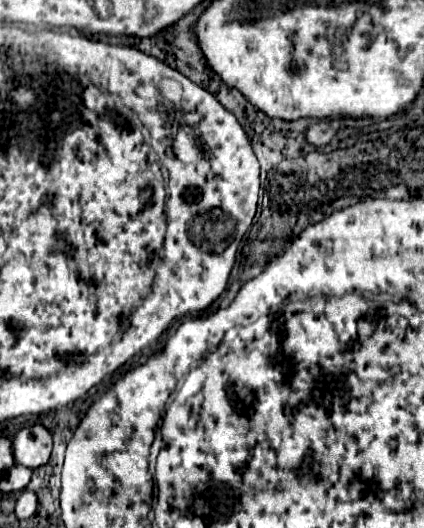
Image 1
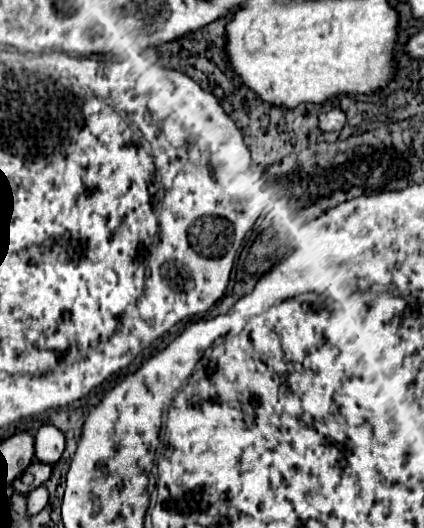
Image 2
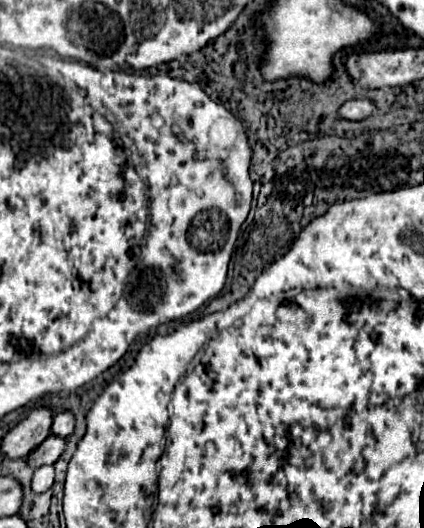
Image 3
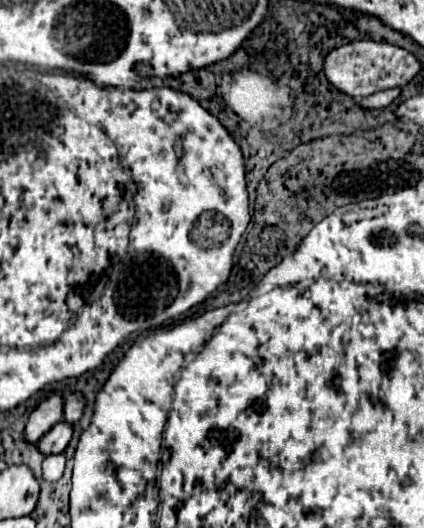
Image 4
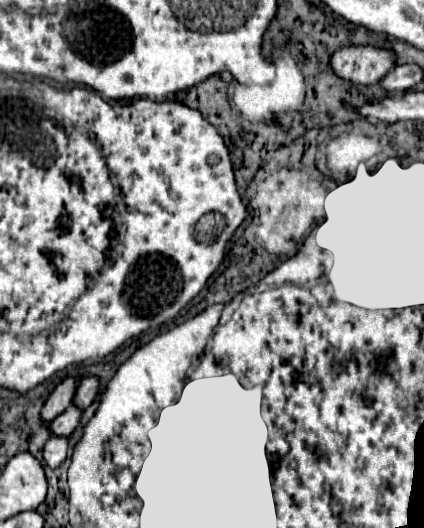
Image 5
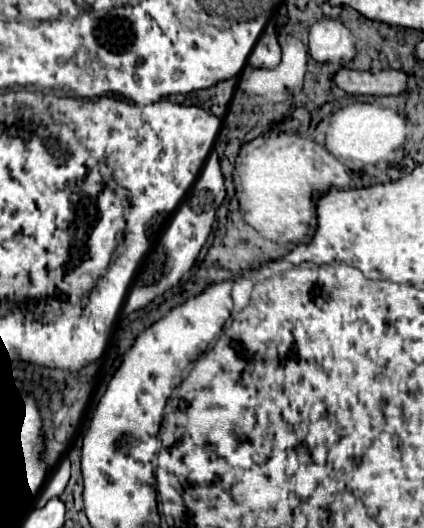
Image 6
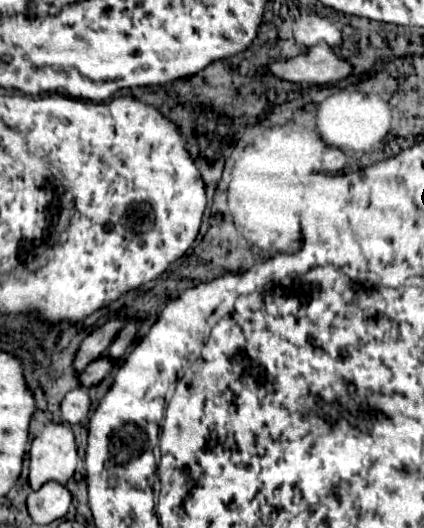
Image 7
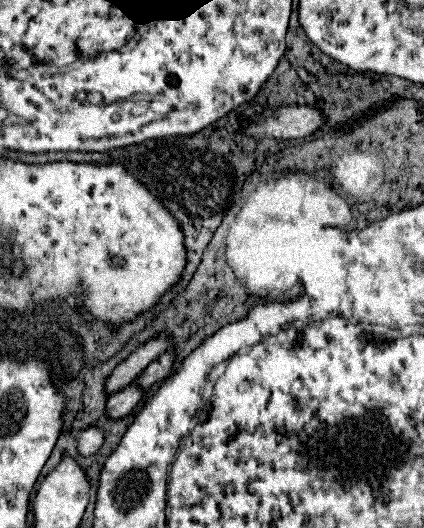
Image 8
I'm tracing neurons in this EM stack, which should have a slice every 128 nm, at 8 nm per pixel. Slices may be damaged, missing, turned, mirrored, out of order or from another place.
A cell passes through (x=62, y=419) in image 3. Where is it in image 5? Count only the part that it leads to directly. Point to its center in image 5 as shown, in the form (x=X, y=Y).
(x=86, y=393)

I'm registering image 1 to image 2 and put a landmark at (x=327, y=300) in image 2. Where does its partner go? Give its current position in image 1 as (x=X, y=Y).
(x=326, y=297)

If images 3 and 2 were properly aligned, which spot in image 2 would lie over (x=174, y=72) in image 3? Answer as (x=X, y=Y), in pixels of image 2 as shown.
(x=173, y=69)

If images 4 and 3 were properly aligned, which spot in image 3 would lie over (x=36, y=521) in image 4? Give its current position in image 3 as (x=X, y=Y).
(x=35, y=517)

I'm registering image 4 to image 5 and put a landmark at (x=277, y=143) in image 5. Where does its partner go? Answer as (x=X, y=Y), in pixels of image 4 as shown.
(x=275, y=151)

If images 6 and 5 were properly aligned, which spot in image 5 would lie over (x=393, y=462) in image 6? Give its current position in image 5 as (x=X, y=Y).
(x=375, y=483)

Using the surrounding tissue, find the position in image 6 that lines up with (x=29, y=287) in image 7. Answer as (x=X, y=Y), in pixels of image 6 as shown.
(x=66, y=301)

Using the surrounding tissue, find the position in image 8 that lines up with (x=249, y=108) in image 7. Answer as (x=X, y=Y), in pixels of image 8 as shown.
(x=250, y=159)

